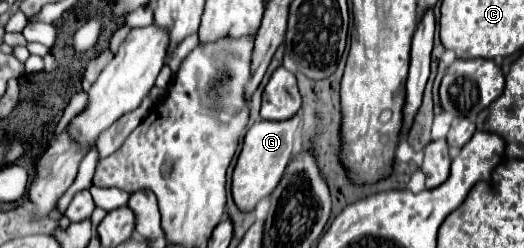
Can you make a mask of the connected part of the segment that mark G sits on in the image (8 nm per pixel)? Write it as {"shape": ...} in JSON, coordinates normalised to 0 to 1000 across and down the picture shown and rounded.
{"shape":[[[559,468],[555,484],[544,484],[544,492],[494,484],[471,524],[460,621],[452,637],[452,661],[448,661],[448,685],[441,710],[441,790],[460,855],[479,855],[498,798],[513,790],[525,766],[525,750],[536,726],[544,669],[559,621],[559,556],[563,556],[567,500],[571,500],[567,468]]]}

